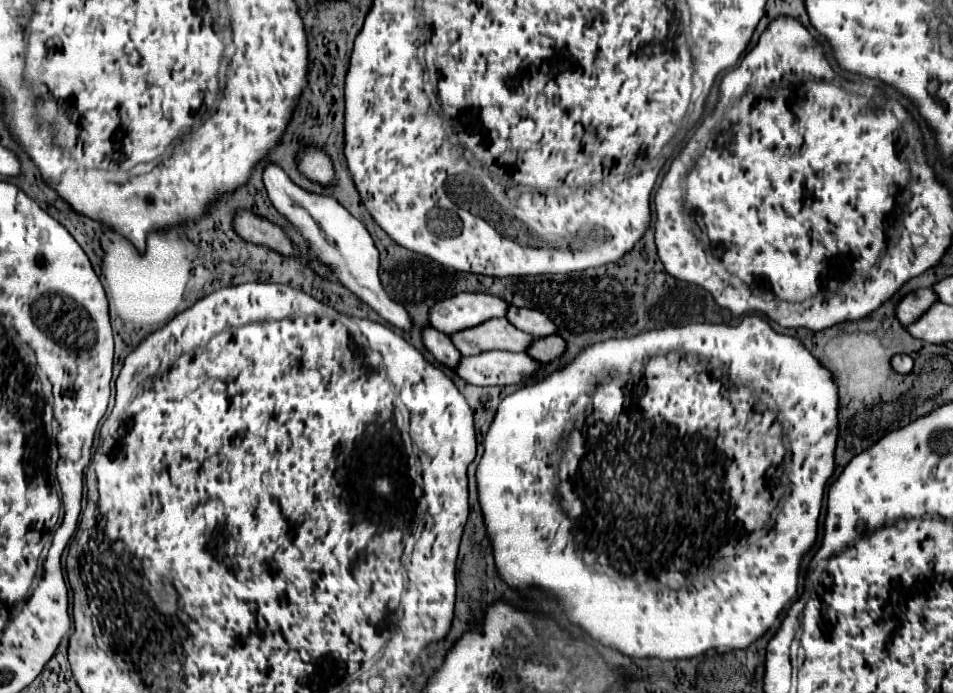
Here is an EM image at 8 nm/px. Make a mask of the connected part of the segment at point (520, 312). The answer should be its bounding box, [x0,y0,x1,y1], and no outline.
[506,305,556,337]

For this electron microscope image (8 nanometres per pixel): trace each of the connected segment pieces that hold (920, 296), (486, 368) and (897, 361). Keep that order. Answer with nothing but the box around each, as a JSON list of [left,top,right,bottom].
[[896,289,936,325],[456,351,538,385],[892,355,912,375]]

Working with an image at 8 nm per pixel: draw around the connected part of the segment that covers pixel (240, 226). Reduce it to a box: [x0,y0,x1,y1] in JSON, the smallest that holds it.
[234,211,294,255]

